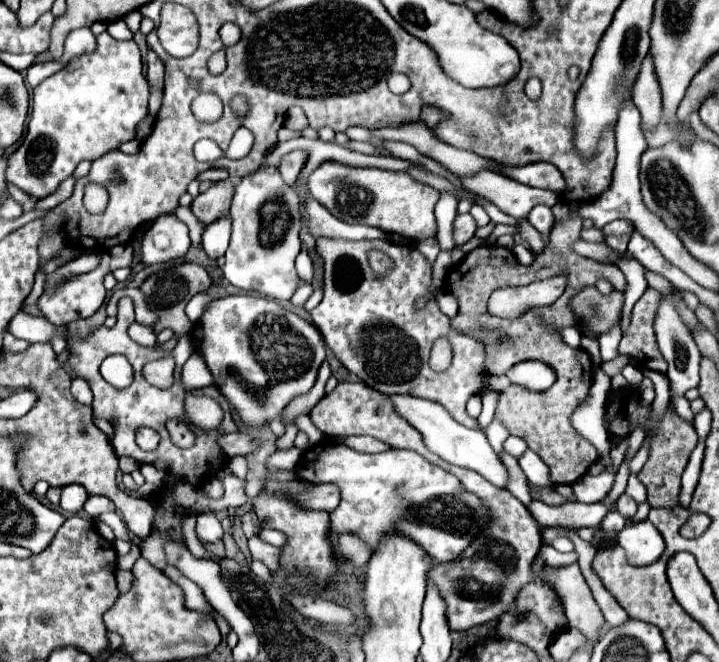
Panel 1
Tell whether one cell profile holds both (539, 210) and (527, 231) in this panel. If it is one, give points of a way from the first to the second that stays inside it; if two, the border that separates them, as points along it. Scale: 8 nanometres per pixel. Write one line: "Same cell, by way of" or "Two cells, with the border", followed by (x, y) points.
Two cells, with the border (525, 219), (528, 220), (536, 229), (538, 229), (540, 233), (543, 233), (545, 246)

